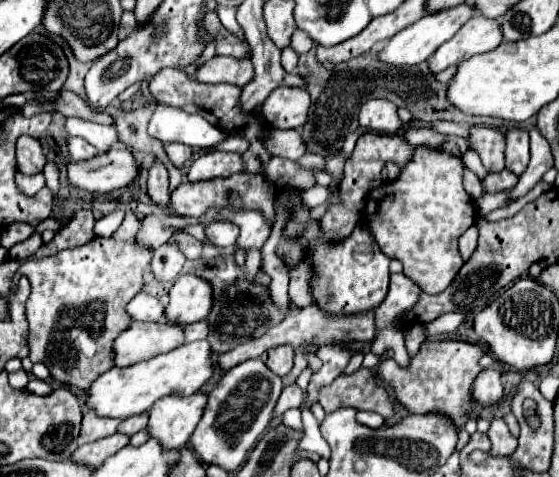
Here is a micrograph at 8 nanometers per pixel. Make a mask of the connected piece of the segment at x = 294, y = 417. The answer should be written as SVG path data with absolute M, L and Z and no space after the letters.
M298 408L287 410L282 416L282 423L286 424L289 428L304 432L301 412Z

